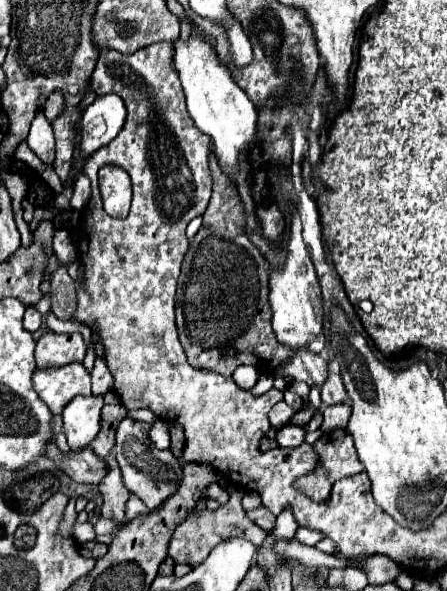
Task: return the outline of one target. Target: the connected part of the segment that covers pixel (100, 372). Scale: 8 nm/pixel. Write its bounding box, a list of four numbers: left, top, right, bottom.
[92,357,112,395]

